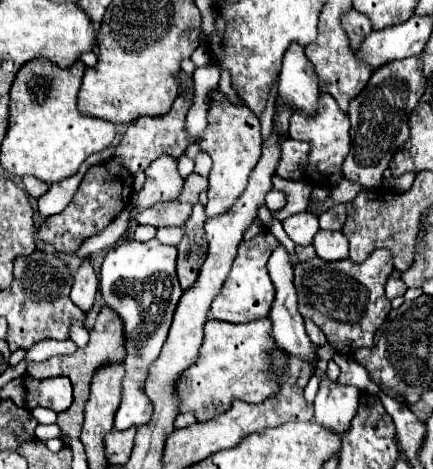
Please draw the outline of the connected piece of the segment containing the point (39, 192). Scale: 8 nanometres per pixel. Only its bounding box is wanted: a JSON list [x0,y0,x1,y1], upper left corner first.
[22,177,48,199]

